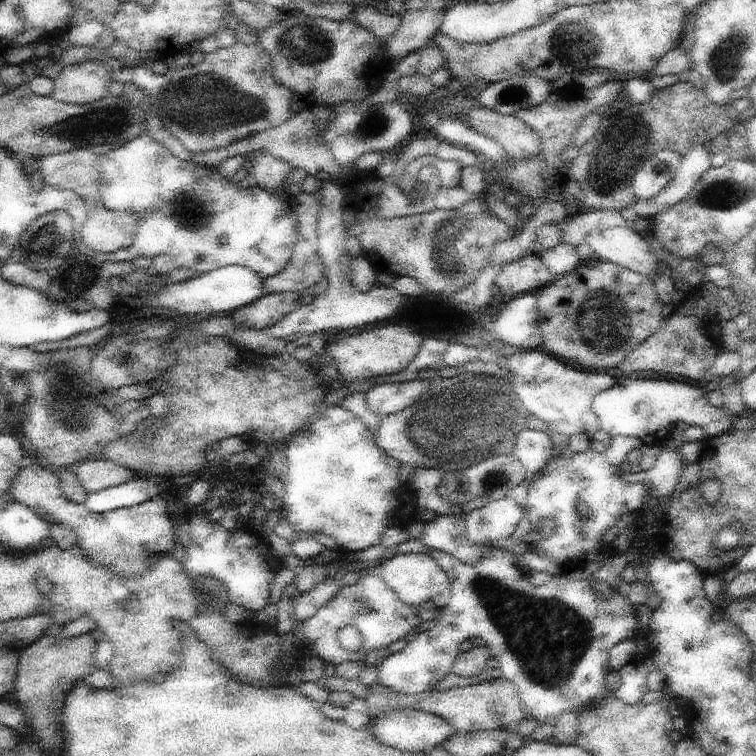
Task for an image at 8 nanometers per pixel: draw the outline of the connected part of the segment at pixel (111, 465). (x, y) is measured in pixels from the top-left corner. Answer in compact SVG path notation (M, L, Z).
M108 458L105 460L88 459L73 467L80 484L90 494L138 478L130 469L124 468Z

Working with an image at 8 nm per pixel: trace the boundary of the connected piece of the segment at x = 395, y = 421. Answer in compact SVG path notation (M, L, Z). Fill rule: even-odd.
M505 365L499 368L494 376L465 372L460 376L435 378L432 386L416 402L399 413L381 419L375 432L376 444L402 466L440 469L444 472L466 470L495 454L512 453L520 431L527 426L526 418L530 412L512 390L511 370Z

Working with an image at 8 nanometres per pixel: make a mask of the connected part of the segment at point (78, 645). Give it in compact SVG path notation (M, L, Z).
M86 632L79 636L61 639L58 636L41 636L36 642L18 651L19 665L15 680L15 697L25 710L31 722L31 732L38 736L40 746L44 750L52 750L58 754L62 744L60 738L60 718L66 693L74 686L74 682L84 680L97 667L96 634Z

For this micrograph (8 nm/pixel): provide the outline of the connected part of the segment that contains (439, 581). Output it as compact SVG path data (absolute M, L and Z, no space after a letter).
M405 553L394 555L384 562L383 579L406 604L421 605L432 601L439 609L444 608L451 599L451 582L442 567L428 553Z

